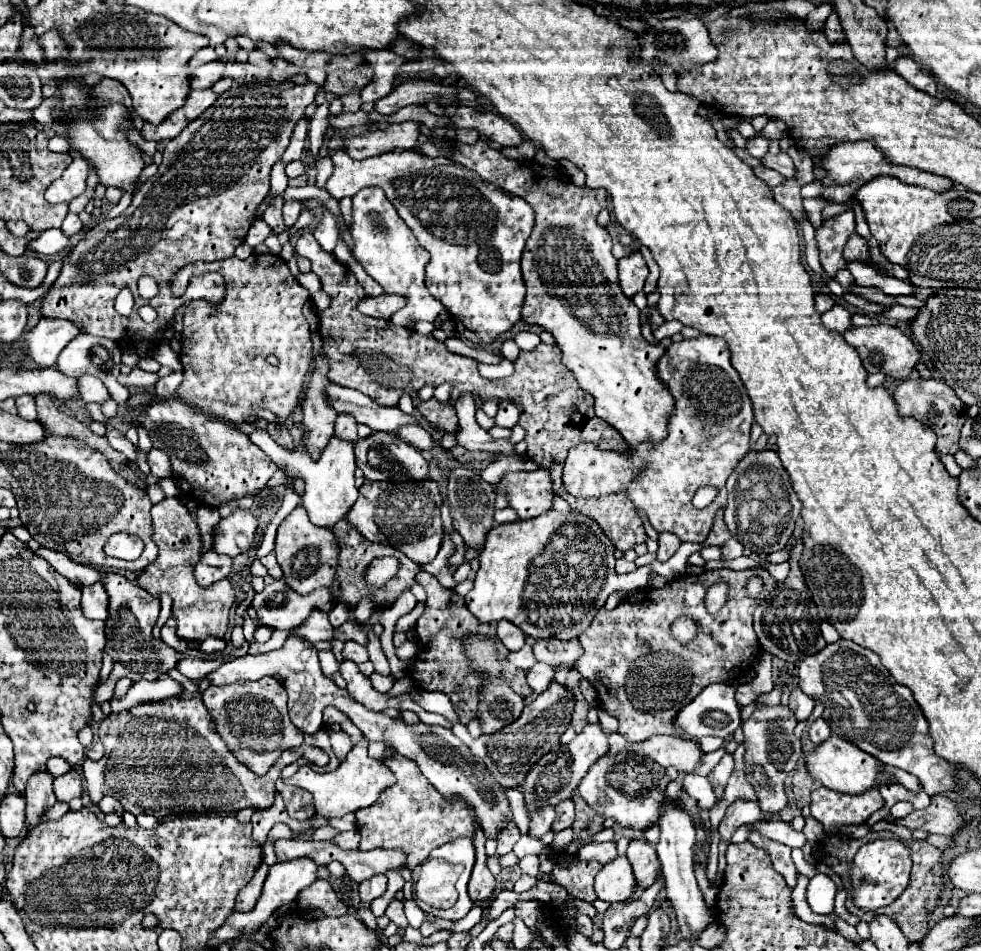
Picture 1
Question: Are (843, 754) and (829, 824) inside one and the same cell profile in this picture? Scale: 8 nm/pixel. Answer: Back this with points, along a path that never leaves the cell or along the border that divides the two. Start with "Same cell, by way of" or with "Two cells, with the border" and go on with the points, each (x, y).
Two cells, with the border (818, 785), (838, 791), (838, 793), (847, 793), (848, 795), (866, 794), (866, 791), (869, 791), (871, 788), (878, 787)

